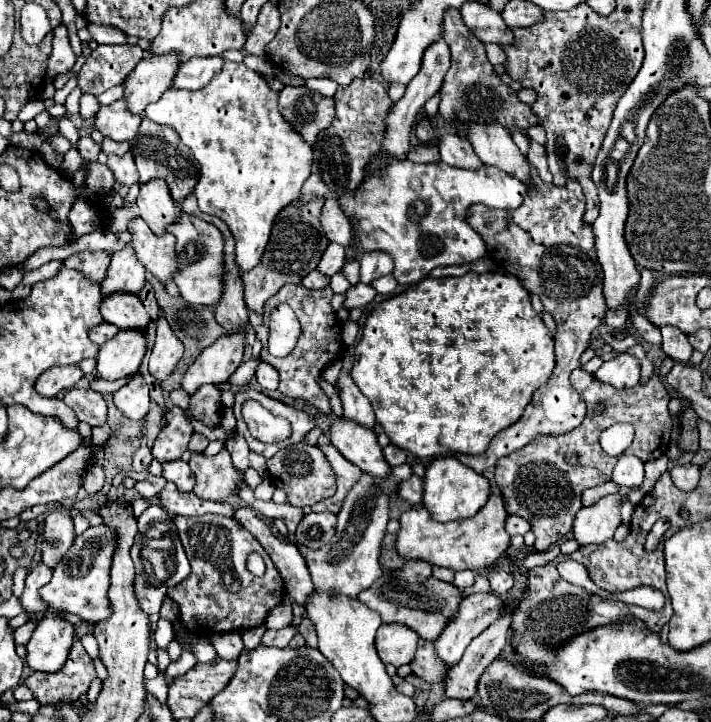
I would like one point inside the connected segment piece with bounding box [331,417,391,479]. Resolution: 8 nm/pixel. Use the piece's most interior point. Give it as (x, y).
(360, 446)

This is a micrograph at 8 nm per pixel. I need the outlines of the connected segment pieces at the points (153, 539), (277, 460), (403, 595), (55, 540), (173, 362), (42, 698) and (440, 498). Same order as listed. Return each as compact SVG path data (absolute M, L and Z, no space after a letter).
M149 505L149 509L143 511L143 515L137 521L139 521L139 529L135 535L135 543L131 547L131 559L135 563L133 585L135 585L135 595L141 611L153 615L159 613L163 597L167 595L169 587L181 583L191 573L191 567L183 551L183 545L179 541L173 517L163 507Z
M297 443L293 447L281 449L271 459L267 459L267 473L269 479L277 489L283 489L287 495L287 501L295 507L309 507L325 497L331 497L337 489L333 469L329 467L329 461L325 459L325 453L319 447L311 447L307 443Z
M383 575L359 595L359 601L365 603L369 609L377 611L383 623L403 623L417 631L421 639L435 641L449 623L449 619L457 613L459 603L463 601L463 591L457 589L453 583L445 583L435 577L429 577L421 585L411 585L407 581L391 581L387 575Z
M55 509L45 513L43 521L43 545L41 545L41 561L49 567L55 569L57 563L61 563L63 555L69 551L75 539L73 531L73 519L67 511Z
M159 311L157 319L157 337L149 357L149 371L157 381L167 379L183 355L183 343L175 337L169 323L165 321L165 313Z
M75 641L65 665L59 671L33 671L27 679L21 681L21 685L25 685L41 705L71 703L87 693L91 679L97 675L93 667L93 659L83 651L83 645Z
M455 455L437 457L427 467L423 505L437 521L453 521L453 519L471 517L475 511L479 511L483 507L483 503L489 499L489 495L491 495L489 479L485 475L475 473L471 467L463 465Z

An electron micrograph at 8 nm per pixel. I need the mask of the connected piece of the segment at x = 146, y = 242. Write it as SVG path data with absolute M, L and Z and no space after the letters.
M137 217L129 225L129 231L133 235L131 247L135 249L137 259L145 265L149 273L153 273L163 285L167 285L167 281L171 281L173 275L179 271L173 235L155 235L141 217Z

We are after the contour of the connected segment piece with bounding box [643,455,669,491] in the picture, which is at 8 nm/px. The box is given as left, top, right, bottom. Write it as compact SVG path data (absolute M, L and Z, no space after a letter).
M663 455L663 457L655 459L655 461L645 463L645 481L643 481L643 489L645 489L645 491L651 491L651 487L653 487L655 481L667 471L667 467L669 467L667 455Z

